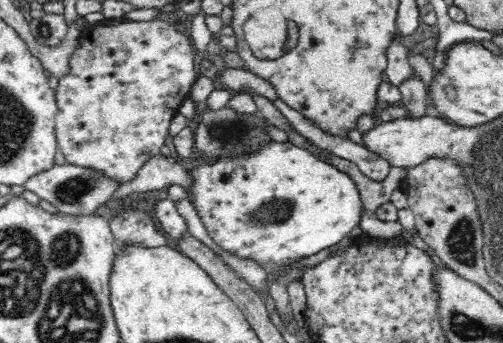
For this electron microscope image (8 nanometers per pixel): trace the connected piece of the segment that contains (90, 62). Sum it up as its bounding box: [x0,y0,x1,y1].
[54,20,195,204]

